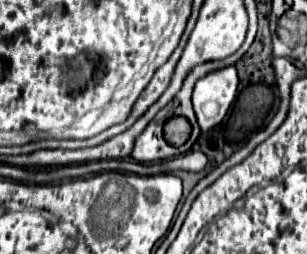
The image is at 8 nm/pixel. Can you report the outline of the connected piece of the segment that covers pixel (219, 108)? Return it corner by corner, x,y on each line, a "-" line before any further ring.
234,67
212,71
200,79
192,93
194,111
202,131
214,129
220,125
234,103
238,93
238,73

